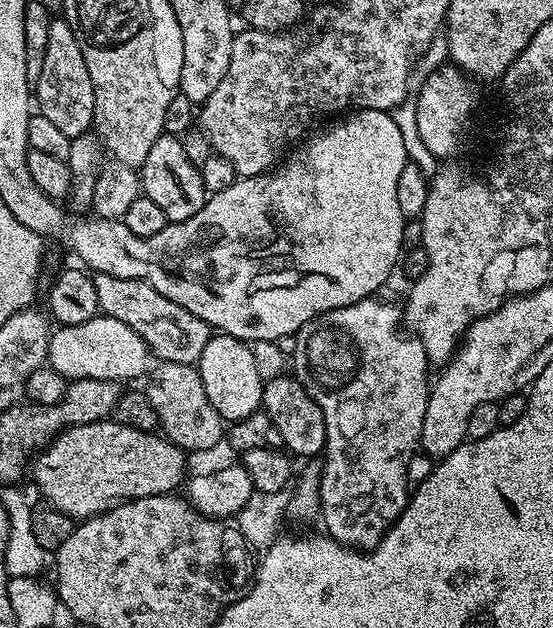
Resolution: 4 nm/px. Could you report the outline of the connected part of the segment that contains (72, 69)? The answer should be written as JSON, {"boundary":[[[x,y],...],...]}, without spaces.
{"boundary":[[[52,17],[49,24],[49,44],[45,44],[45,60],[41,64],[41,76],[33,83],[33,98],[39,101],[38,113],[54,123],[59,131],[73,139],[92,129],[95,120],[95,85],[89,80],[89,68],[85,68],[85,56],[81,56],[81,44],[73,36],[67,19]]]}

